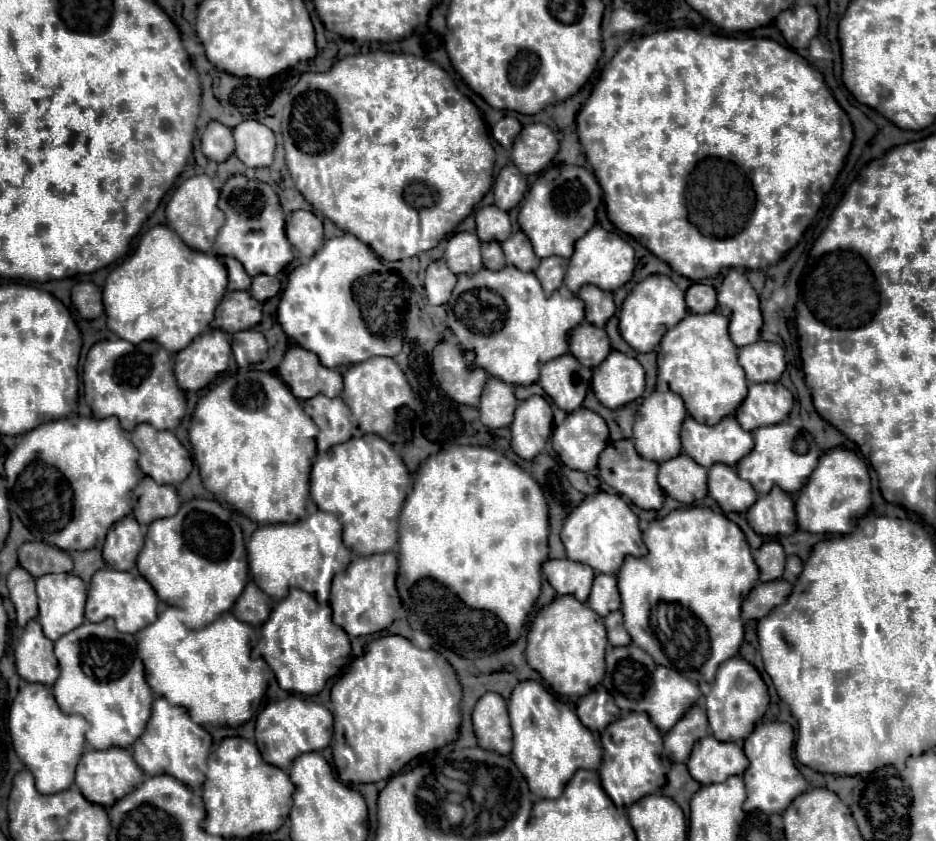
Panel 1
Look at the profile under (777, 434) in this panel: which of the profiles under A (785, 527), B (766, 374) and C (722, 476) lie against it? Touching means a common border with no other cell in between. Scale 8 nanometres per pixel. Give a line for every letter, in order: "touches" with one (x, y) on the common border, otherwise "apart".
A: touches (781, 490)
B: apart
C: touches (747, 482)

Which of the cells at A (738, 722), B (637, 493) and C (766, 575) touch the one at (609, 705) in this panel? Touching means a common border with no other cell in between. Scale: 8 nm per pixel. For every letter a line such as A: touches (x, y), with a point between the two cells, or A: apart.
A: apart
B: apart
C: apart

